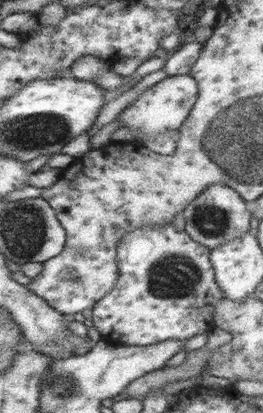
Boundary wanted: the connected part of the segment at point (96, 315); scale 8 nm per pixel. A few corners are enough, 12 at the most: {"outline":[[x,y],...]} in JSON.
{"outline":[[173,223],[128,232],[92,308],[129,346],[203,334],[225,298],[210,248]]}

